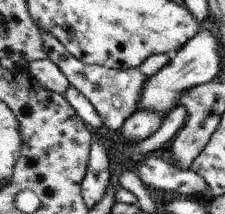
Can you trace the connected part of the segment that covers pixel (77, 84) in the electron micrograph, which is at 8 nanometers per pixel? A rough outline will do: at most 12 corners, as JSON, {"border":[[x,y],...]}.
{"border":[[43,31],[48,59],[121,129],[138,109],[147,79],[138,68],[80,61]]}

